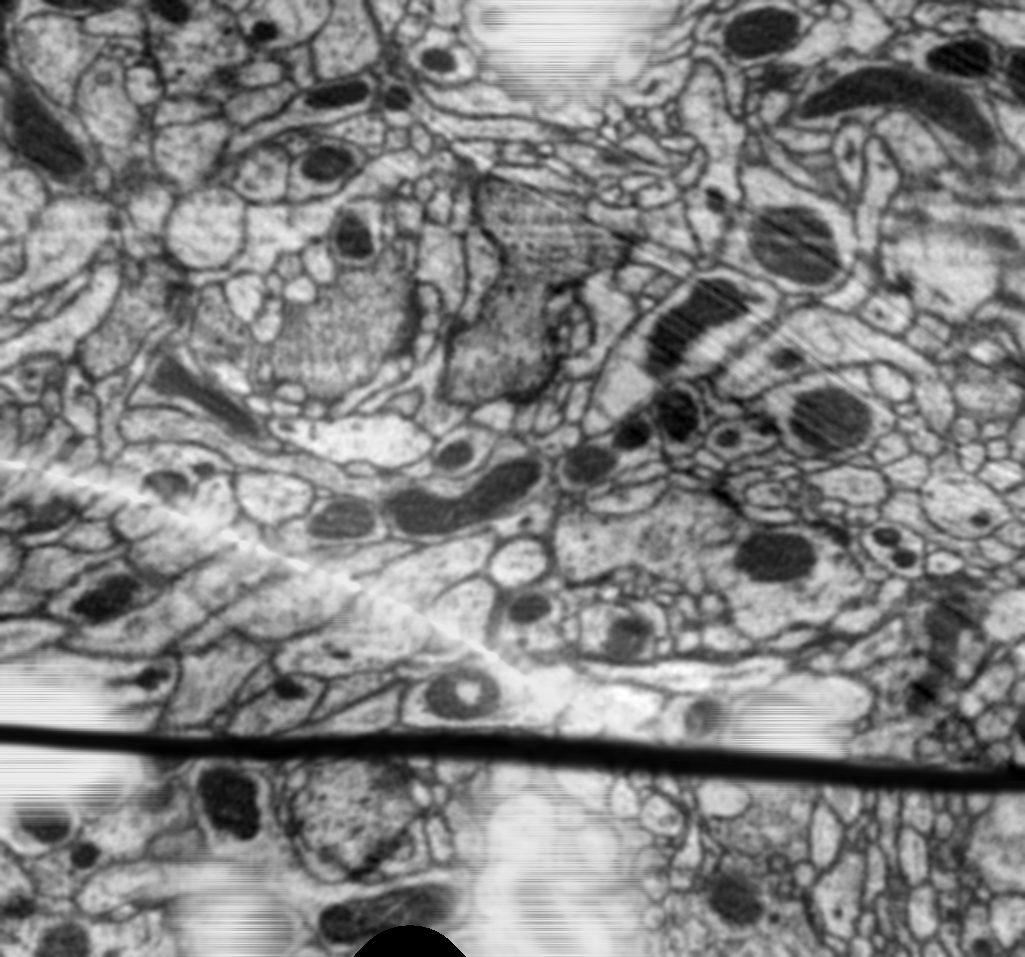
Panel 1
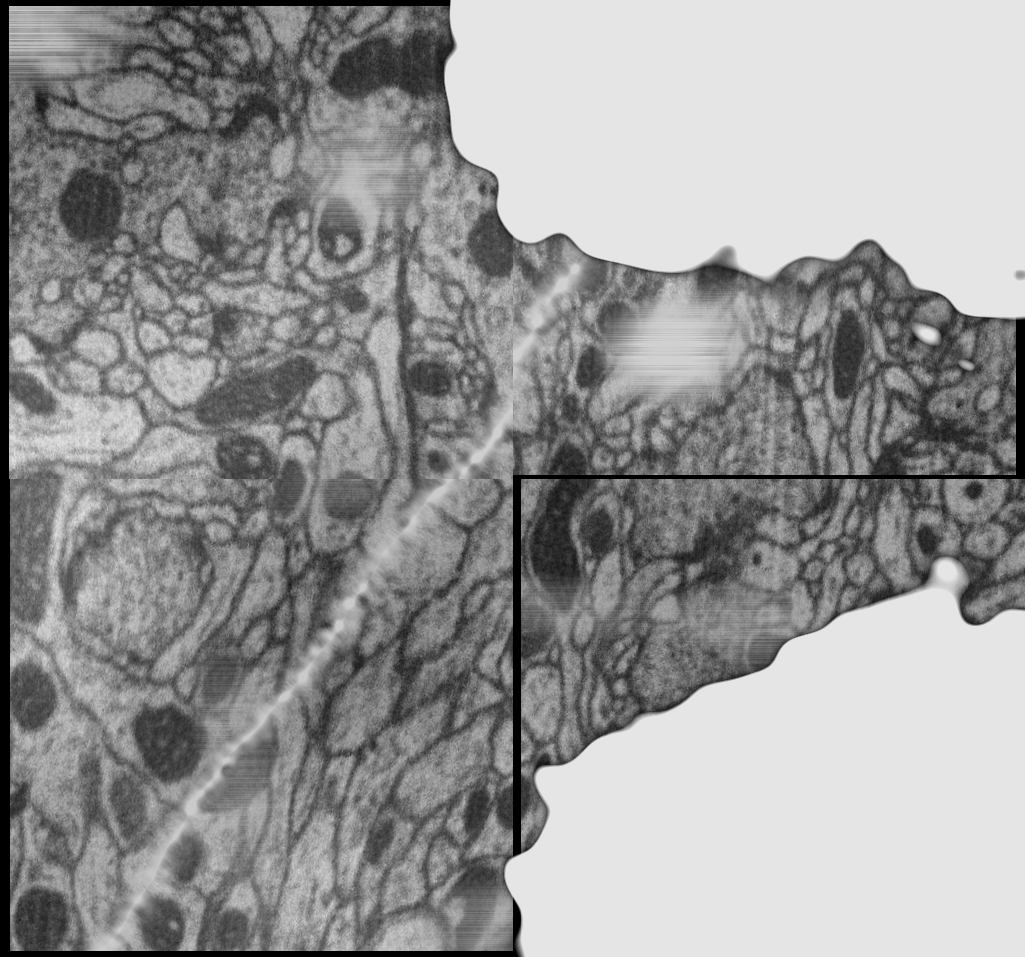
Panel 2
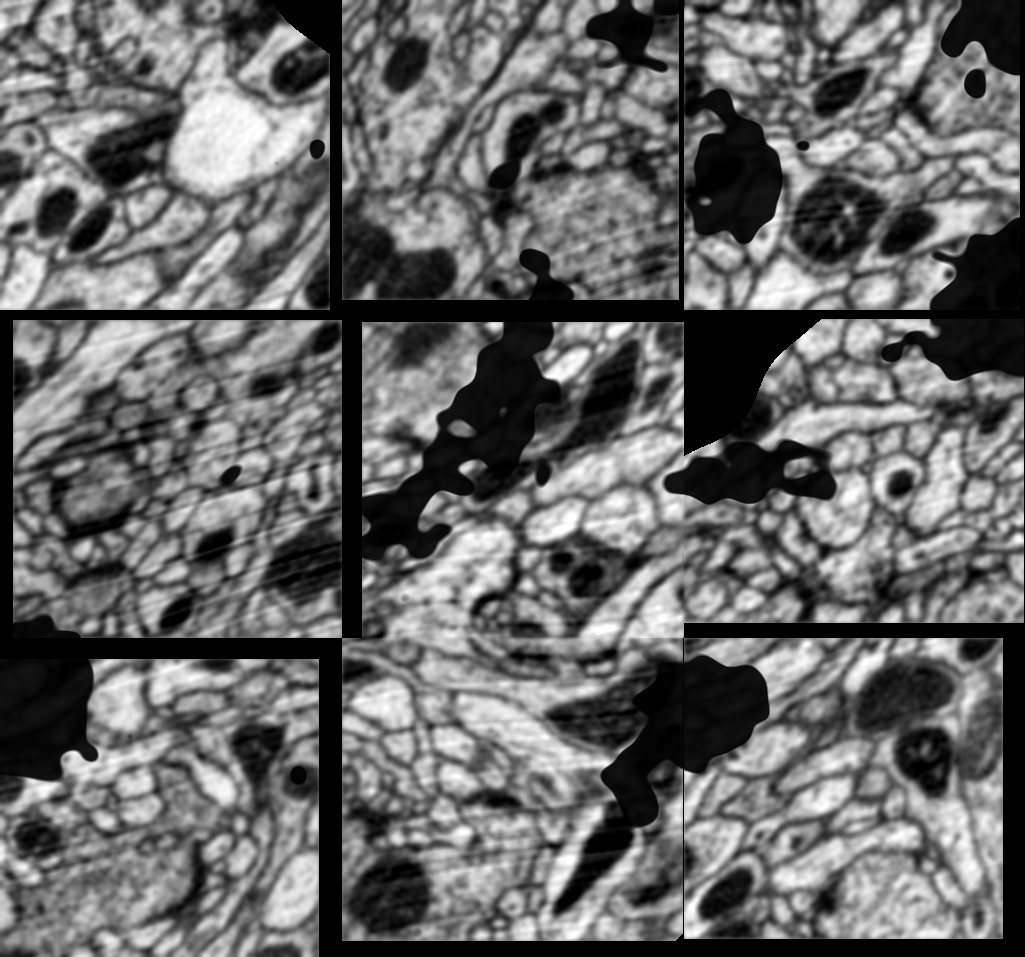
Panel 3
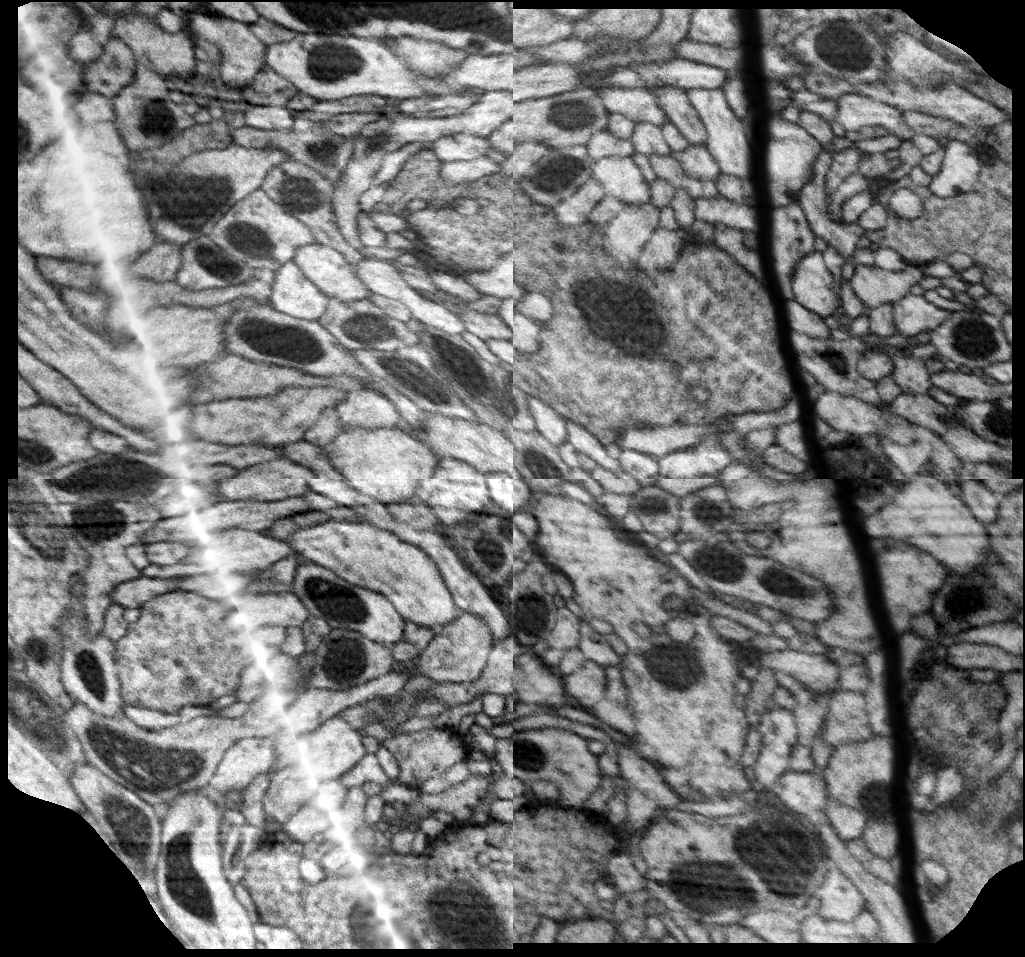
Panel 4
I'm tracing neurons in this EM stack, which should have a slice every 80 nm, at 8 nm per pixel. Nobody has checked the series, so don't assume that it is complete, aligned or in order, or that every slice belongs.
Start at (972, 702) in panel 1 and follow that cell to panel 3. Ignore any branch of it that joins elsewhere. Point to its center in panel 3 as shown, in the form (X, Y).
(323, 632)

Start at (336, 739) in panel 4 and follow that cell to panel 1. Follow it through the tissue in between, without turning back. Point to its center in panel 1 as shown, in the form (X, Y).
(580, 775)

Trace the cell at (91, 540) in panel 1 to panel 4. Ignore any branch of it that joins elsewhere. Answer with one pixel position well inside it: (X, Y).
(161, 261)

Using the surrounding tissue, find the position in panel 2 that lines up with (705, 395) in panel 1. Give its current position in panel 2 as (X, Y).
(630, 293)

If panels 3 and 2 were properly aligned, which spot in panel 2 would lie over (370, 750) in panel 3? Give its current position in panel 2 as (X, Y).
(169, 331)

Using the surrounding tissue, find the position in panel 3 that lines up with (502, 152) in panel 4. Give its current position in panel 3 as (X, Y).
(101, 799)

